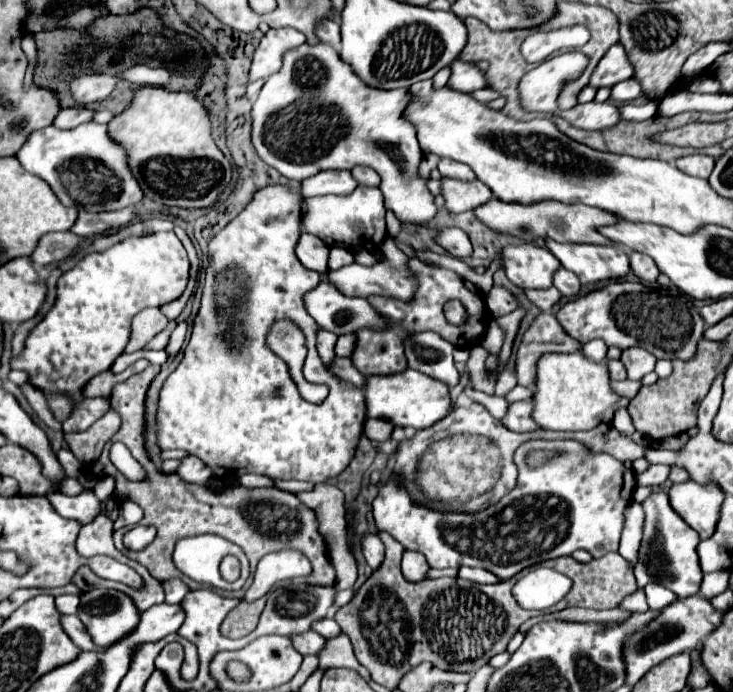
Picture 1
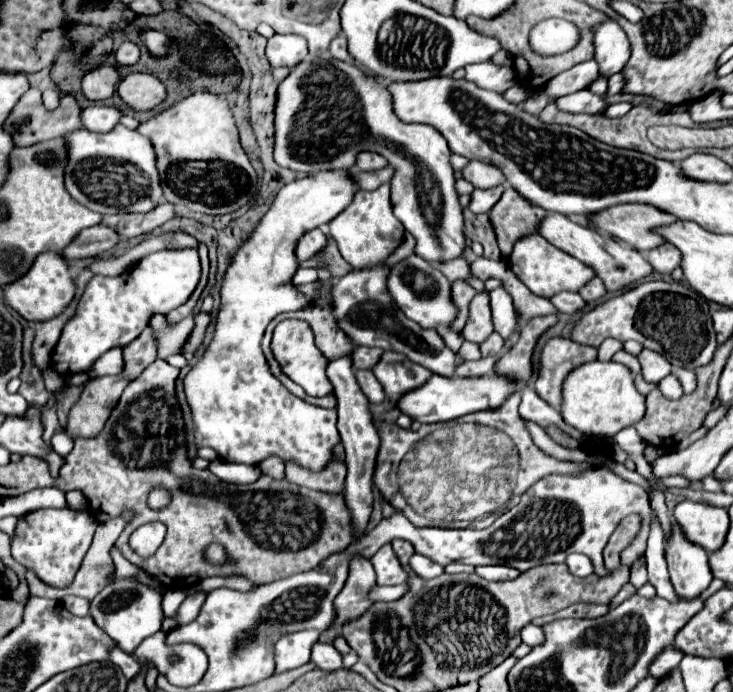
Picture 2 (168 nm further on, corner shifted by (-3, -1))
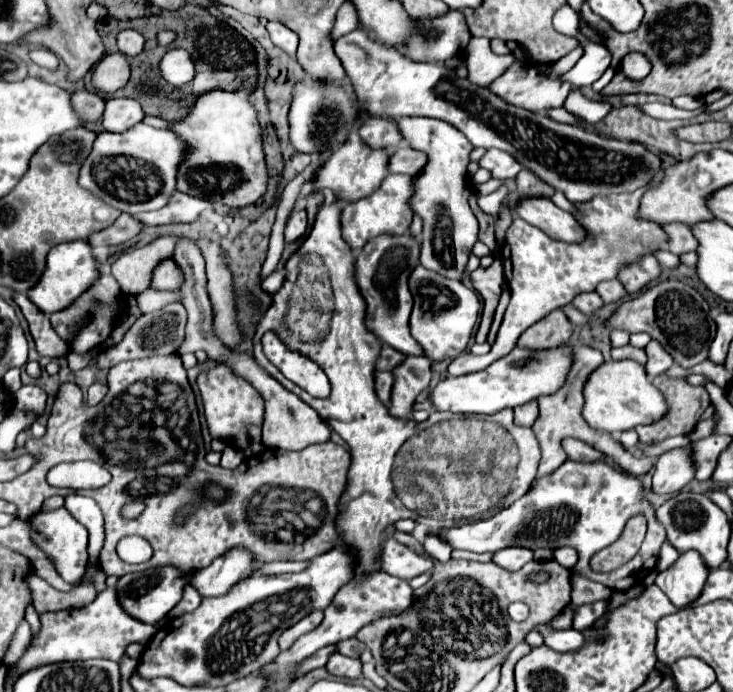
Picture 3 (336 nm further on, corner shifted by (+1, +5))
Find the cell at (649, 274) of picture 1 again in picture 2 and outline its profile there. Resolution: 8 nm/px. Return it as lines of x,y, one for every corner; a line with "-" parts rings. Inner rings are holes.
664,242
658,248
652,248
646,254
646,258
652,264
652,268
660,274
672,274
672,270
680,266
680,250
672,248
672,244
668,242

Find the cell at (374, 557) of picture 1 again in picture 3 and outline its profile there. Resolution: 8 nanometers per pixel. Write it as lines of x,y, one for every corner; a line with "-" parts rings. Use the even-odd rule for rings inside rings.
386,538
382,542
378,560
380,560
380,570
404,580
410,580
414,576
420,576
432,570
432,558
418,556
408,546
398,544
394,538

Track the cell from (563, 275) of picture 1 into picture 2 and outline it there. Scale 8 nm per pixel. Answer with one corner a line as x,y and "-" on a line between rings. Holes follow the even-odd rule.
594,278
590,280
582,290
580,290
580,296
586,300
586,302
592,302
592,300
598,300
606,294
606,288
604,288
604,282
600,278

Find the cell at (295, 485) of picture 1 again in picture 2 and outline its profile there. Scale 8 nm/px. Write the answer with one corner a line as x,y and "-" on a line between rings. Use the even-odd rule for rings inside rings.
270,456
259,465
261,472
279,480
285,477
285,466
277,456

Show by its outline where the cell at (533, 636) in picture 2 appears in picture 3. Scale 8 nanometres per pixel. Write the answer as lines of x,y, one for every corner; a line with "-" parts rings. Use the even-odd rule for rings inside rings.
536,626
536,632
542,634
544,644
556,652
568,652
568,650
576,650
584,644
584,636
570,628
570,630
554,630
550,626

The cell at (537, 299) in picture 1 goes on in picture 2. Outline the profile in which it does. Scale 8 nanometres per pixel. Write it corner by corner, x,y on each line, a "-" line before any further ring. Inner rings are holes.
560,292
550,300
560,312
566,312
566,314
574,314
586,306
586,302
576,292

